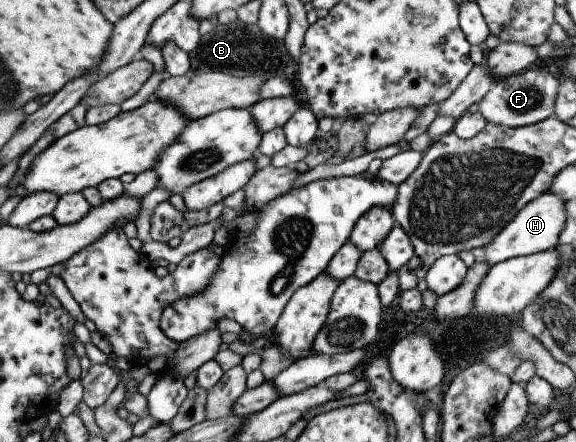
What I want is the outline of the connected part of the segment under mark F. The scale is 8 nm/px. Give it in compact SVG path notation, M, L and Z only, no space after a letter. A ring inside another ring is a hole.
M534 69L518 72L507 78L494 79L482 100L478 102L478 112L487 123L508 128L526 127L553 115L554 98L558 82L551 69Z

